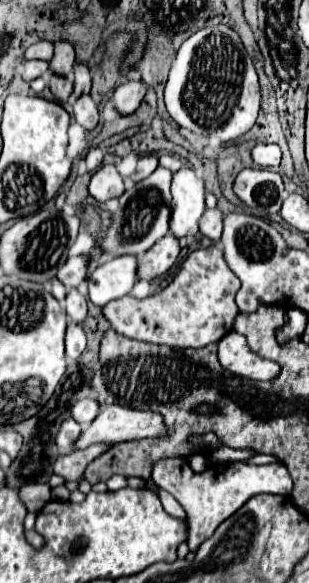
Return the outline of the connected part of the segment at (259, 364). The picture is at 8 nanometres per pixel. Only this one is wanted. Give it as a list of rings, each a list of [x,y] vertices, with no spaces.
[[[230,331],[226,337],[218,343],[218,359],[224,365],[224,369],[231,371],[233,375],[254,379],[254,381],[270,381],[280,373],[280,365],[268,359],[258,357],[248,349],[246,337]]]

